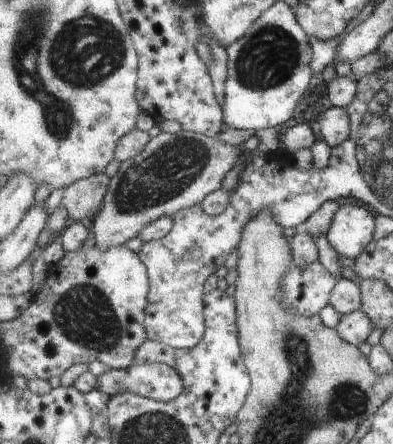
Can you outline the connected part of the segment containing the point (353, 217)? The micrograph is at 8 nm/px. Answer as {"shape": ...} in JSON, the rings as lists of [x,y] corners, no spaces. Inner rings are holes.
{"shape":[[[345,204],[336,214],[327,236],[340,254],[357,260],[376,239],[376,230],[376,217],[369,208]]]}

